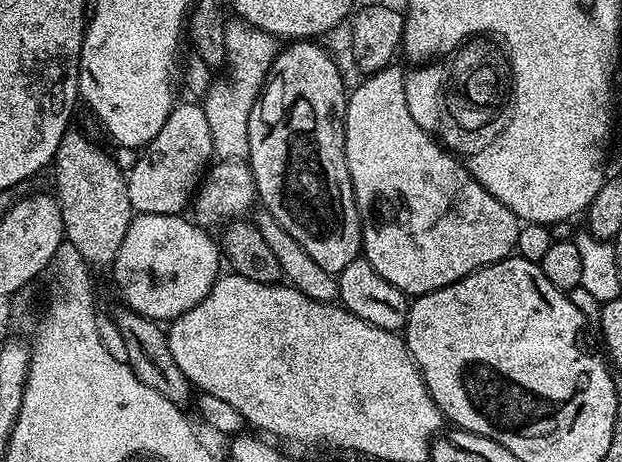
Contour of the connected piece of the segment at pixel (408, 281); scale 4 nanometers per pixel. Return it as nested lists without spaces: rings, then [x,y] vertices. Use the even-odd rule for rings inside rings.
[[[390,65],[381,68],[380,71],[368,74],[363,79],[364,83],[357,84],[355,91],[353,87],[348,94],[347,113],[343,121],[345,157],[349,165],[349,177],[353,185],[355,204],[359,210],[359,224],[363,226],[362,258],[367,259],[369,265],[373,265],[373,269],[377,269],[377,273],[381,273],[381,277],[385,277],[385,281],[389,281],[389,285],[397,285],[397,289],[401,289],[409,297],[418,297],[441,289],[445,285],[453,285],[457,280],[464,279],[466,275],[477,269],[488,267],[490,263],[508,258],[514,252],[511,250],[514,249],[515,242],[519,239],[521,221],[509,208],[501,205],[501,201],[497,201],[497,197],[490,195],[452,152],[444,149],[438,142],[435,144],[431,140],[433,139],[432,132],[421,129],[421,125],[417,125],[417,121],[413,121],[413,117],[409,117],[409,109],[405,105],[405,71],[404,68],[401,69],[397,66]]]

